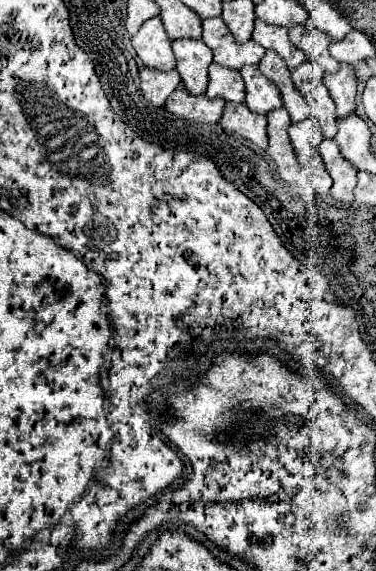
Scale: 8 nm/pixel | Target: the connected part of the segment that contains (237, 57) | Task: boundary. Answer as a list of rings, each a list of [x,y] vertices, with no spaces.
[[[220,17],[206,19],[202,27],[202,41],[212,49],[214,63],[240,71],[244,65],[258,65],[262,61],[266,49],[262,49],[262,45],[256,45],[254,41],[236,43]]]

